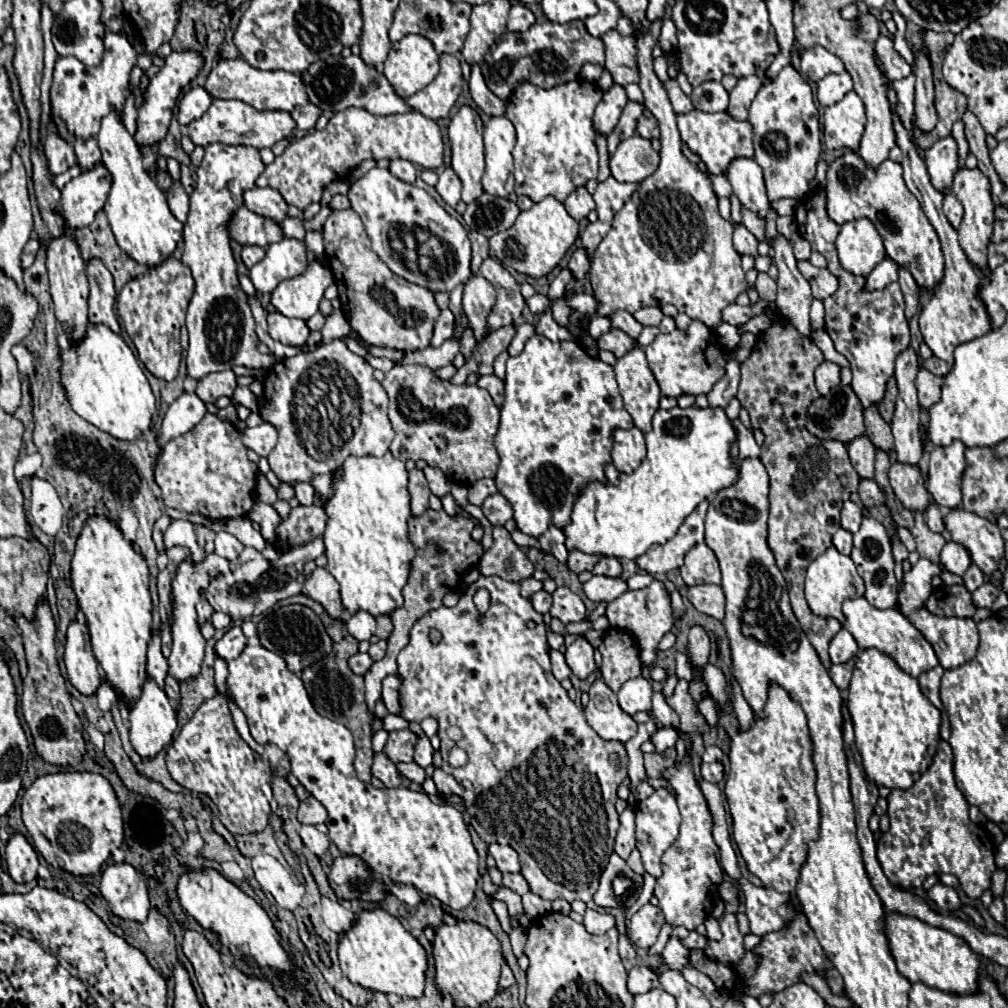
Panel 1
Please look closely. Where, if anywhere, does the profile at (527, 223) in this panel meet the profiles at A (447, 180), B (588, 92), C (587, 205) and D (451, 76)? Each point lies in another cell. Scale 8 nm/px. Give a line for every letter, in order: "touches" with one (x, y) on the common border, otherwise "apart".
A: apart
B: touches (547, 196)
C: touches (569, 213)
D: apart

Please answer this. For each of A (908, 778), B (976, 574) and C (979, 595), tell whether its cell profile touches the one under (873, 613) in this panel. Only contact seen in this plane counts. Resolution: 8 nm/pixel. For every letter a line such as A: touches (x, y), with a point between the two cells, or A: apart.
A: touches (891, 659)
B: apart
C: apart

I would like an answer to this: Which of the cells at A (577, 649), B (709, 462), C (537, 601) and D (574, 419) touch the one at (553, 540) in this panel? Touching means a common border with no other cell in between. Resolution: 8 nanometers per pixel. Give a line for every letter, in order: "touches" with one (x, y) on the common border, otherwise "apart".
A: apart
B: touches (565, 540)
C: apart
D: touches (548, 529)

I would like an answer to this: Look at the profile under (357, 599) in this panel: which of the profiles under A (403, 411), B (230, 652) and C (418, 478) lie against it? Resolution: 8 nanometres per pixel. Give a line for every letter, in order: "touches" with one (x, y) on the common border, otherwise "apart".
A: touches (395, 456)
B: apart
C: touches (409, 495)

